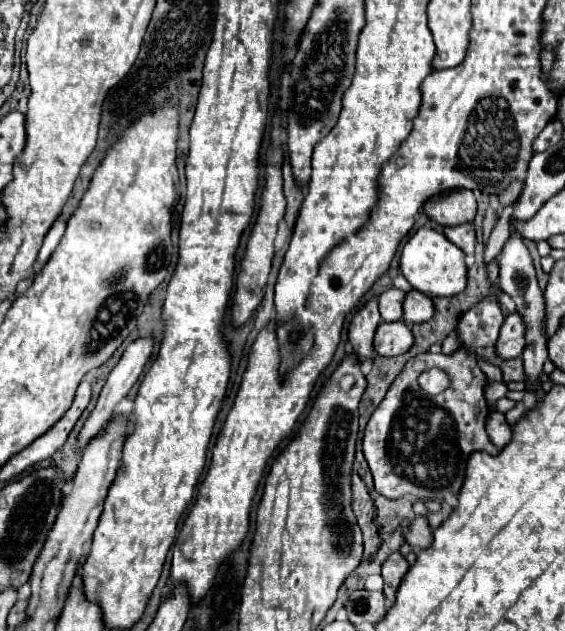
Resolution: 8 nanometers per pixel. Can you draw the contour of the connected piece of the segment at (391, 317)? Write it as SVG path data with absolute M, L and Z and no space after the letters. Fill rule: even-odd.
M390 288L390 290L380 294L378 304L380 304L380 314L382 314L384 322L396 322L396 320L402 318L404 296L406 296L406 292L396 290L396 288Z

